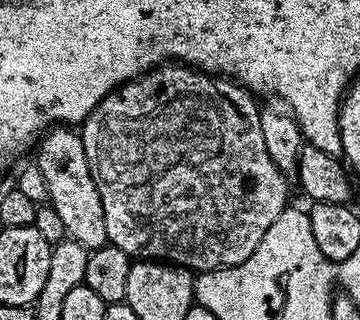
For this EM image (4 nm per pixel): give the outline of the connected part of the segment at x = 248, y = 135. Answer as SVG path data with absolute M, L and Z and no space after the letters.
M161 64L143 74L138 78L131 78L130 81L124 83L123 86L116 90L111 90L90 112L90 116L84 119L82 129L79 131L80 139L84 145L86 152L86 160L90 164L90 172L94 176L94 184L98 188L98 196L102 196L102 212L106 215L106 236L111 245L122 248L122 252L126 252L134 260L163 260L169 264L183 266L185 270L193 272L203 272L206 270L221 270L227 266L237 266L246 260L250 260L250 256L254 252L254 248L258 248L258 244L262 244L262 236L266 236L266 228L270 228L270 224L274 224L274 220L278 220L278 216L289 205L288 202L288 182L286 174L274 164L268 153L265 138L262 136L260 111L261 107L256 106L257 99L251 90L240 85L239 82L228 76L217 76L212 72L201 72L197 67L187 64Z

